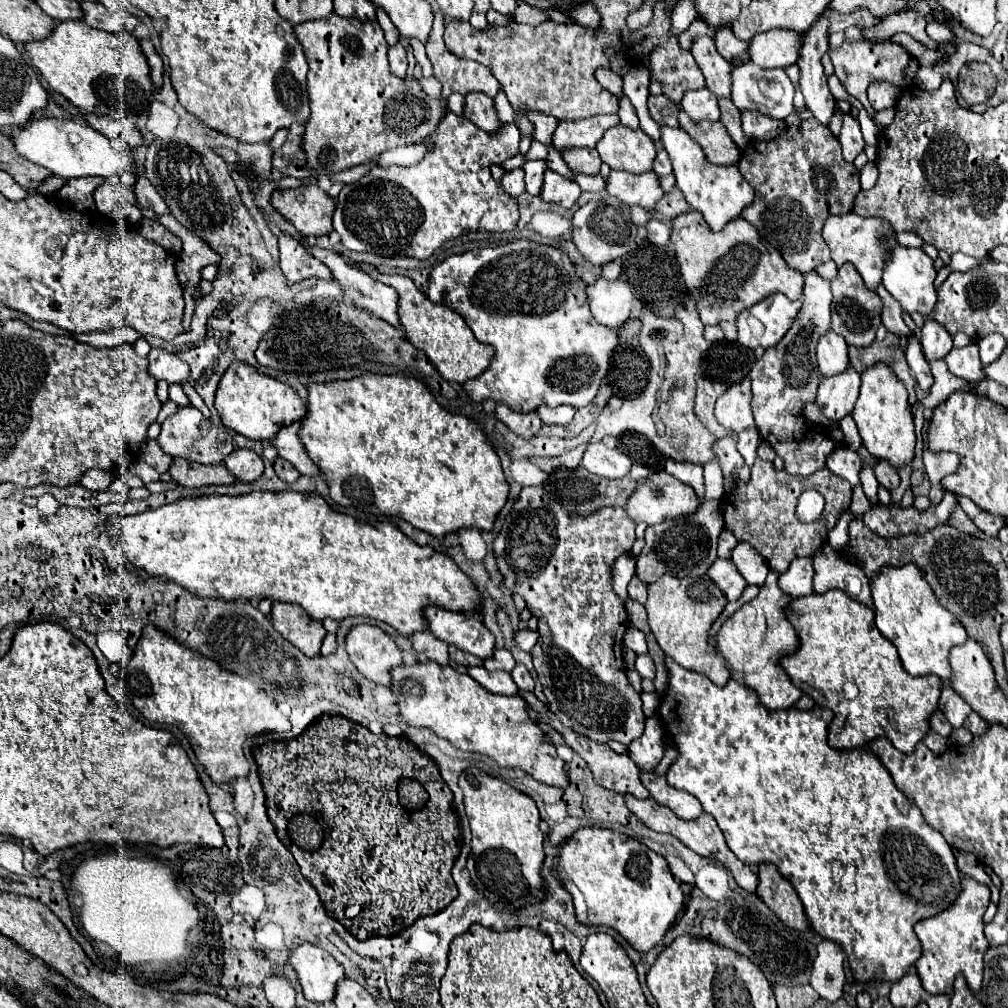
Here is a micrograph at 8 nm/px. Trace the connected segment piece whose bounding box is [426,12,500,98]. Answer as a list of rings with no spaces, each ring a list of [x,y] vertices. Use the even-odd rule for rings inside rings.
[[[436,12],[434,14],[434,26],[432,26],[432,32],[426,40],[426,54],[434,66],[434,76],[442,82],[442,96],[448,98],[452,92],[460,92],[460,94],[468,94],[468,92],[484,92],[488,96],[496,96],[498,94],[498,88],[500,88],[500,82],[492,76],[492,72],[478,64],[478,62],[472,62],[472,60],[466,60],[466,58],[458,58],[454,54],[448,52],[444,40],[442,40],[442,34],[444,34],[444,14],[442,12]]]

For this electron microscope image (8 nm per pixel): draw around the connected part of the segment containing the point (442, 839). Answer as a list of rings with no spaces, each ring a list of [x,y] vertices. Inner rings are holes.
[[[324,714],[318,718],[318,722],[314,722],[312,726],[308,726],[304,730],[304,734],[292,738],[292,740],[278,740],[278,742],[266,742],[258,748],[254,748],[254,760],[258,764],[258,774],[260,774],[260,782],[266,794],[266,812],[270,816],[272,822],[296,822],[296,818],[300,818],[300,814],[306,814],[308,810],[314,810],[320,816],[320,832],[324,834],[324,844],[318,850],[300,850],[300,846],[292,846],[292,842],[284,842],[284,846],[292,852],[292,856],[296,858],[302,874],[308,878],[308,882],[316,888],[320,900],[326,906],[326,912],[342,922],[348,932],[352,932],[358,940],[366,940],[368,936],[392,936],[398,934],[400,930],[404,930],[406,926],[414,924],[418,918],[426,916],[426,914],[436,914],[440,908],[448,906],[458,890],[456,884],[450,876],[450,870],[454,866],[456,854],[460,852],[460,826],[458,826],[458,816],[454,814],[452,802],[426,802],[420,810],[416,812],[406,812],[400,802],[396,802],[396,770],[412,770],[416,766],[412,766],[412,754],[416,754],[416,746],[412,742],[408,742],[406,738],[394,738],[394,736],[386,736],[386,734],[372,734],[368,728],[344,718],[344,716],[330,716]]]

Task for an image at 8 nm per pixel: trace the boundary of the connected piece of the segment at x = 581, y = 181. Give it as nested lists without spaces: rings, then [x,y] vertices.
[[[574,174],[576,184],[582,190],[590,190],[590,192],[604,192],[604,178],[598,176],[586,176],[586,174]]]

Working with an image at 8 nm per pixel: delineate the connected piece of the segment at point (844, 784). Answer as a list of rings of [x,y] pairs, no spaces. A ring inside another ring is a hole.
[[[664,656],[664,664],[668,670],[668,690],[660,698],[660,706],[656,710],[656,716],[660,718],[664,730],[666,730],[666,742],[672,742],[674,748],[678,750],[678,758],[670,764],[666,772],[666,782],[678,790],[686,790],[692,796],[696,796],[704,808],[706,814],[714,816],[718,822],[728,848],[744,862],[750,866],[758,866],[762,862],[770,862],[778,868],[780,874],[786,874],[794,890],[798,892],[804,910],[808,914],[808,920],[812,928],[842,946],[850,960],[852,974],[858,982],[870,982],[876,978],[896,982],[906,974],[906,968],[910,968],[918,958],[920,958],[920,942],[912,930],[912,926],[922,920],[930,918],[932,914],[938,914],[940,910],[946,910],[952,900],[960,894],[960,872],[956,866],[956,858],[952,854],[952,848],[944,838],[940,838],[940,832],[934,830],[924,816],[920,814],[920,808],[914,806],[910,798],[906,798],[898,786],[894,784],[892,776],[888,770],[884,770],[882,762],[876,760],[874,752],[868,749],[834,750],[828,746],[828,724],[834,718],[834,712],[826,706],[814,706],[812,710],[798,710],[798,708],[788,708],[788,710],[768,710],[766,706],[760,704],[758,694],[754,694],[752,688],[746,684],[740,684],[738,680],[730,678],[728,684],[716,686],[712,684],[704,674],[692,672],[688,668],[678,666],[670,656]]]

